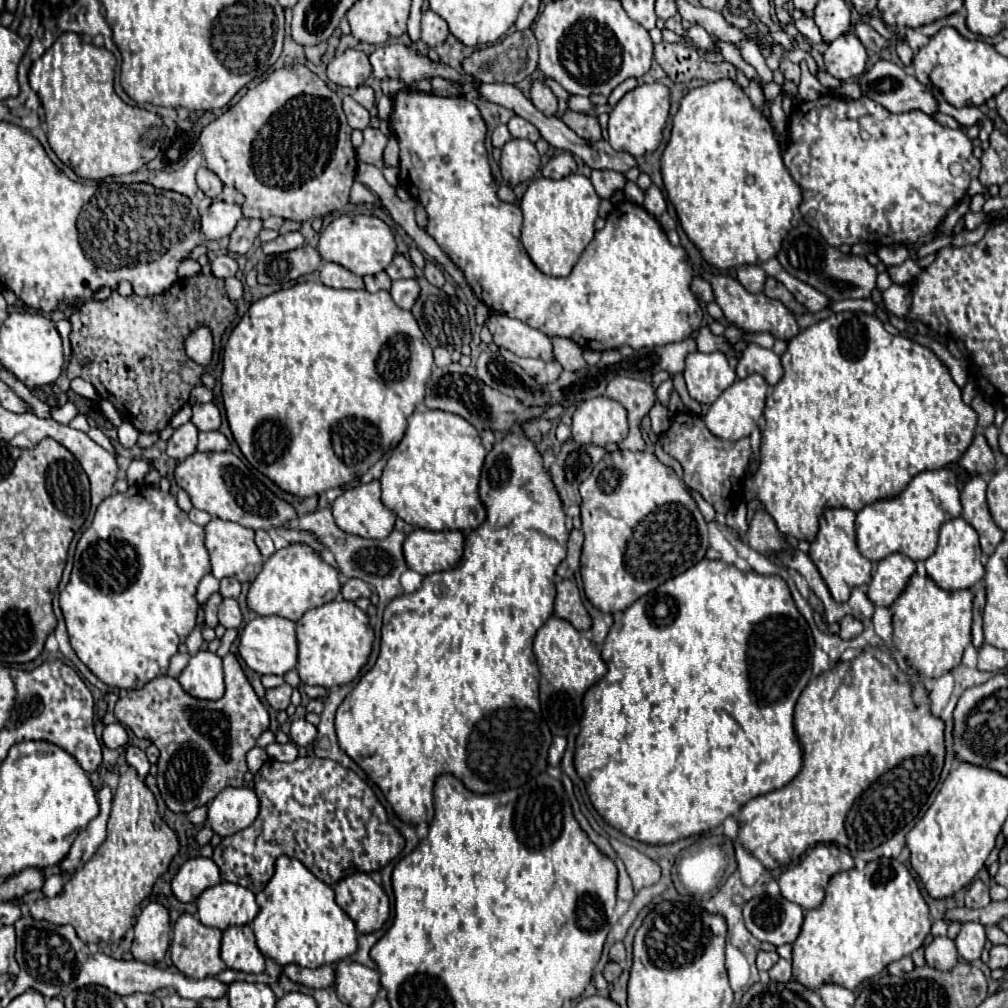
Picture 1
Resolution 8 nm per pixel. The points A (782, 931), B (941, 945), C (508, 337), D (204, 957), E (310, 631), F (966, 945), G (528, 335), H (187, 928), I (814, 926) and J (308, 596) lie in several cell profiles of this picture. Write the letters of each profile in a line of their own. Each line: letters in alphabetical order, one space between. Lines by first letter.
A
B
C G
D H
E
F
I
J

